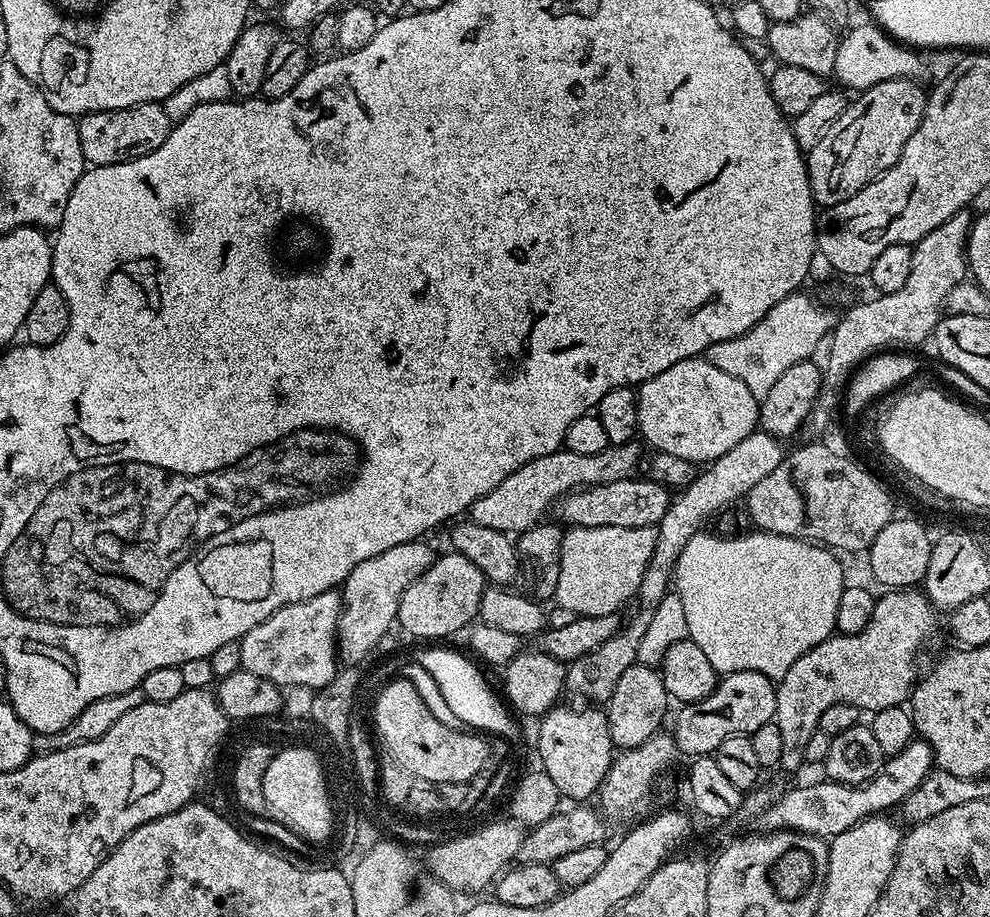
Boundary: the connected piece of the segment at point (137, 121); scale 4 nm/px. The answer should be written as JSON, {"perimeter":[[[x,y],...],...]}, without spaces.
{"perimeter":[[[160,102],[88,112],[78,120],[78,142],[82,142],[85,165],[94,168],[114,166],[158,150],[158,146],[162,146],[162,142],[166,142],[172,132],[172,126],[173,122]]]}

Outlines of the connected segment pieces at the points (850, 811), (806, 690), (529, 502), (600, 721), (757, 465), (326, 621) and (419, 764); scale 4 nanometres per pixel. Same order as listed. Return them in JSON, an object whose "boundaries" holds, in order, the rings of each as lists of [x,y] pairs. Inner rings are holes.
{"boundaries":[[[[913,738],[906,746],[906,750],[898,750],[896,756],[887,757],[881,763],[880,768],[874,774],[874,778],[864,781],[862,784],[840,784],[837,780],[821,779],[821,784],[804,784],[801,788],[792,788],[785,796],[780,795],[773,799],[771,806],[764,811],[762,817],[763,826],[768,830],[788,829],[791,832],[801,832],[821,838],[831,838],[842,834],[842,830],[850,830],[858,822],[862,822],[867,816],[879,816],[887,813],[887,808],[894,809],[914,790],[918,790],[919,784],[926,778],[928,772],[934,768],[932,751],[930,746],[919,738]]],[[[888,590],[877,599],[874,614],[870,614],[870,622],[866,622],[866,630],[858,630],[858,634],[842,636],[833,634],[823,640],[814,650],[802,654],[790,670],[776,684],[776,718],[774,723],[782,733],[781,769],[796,772],[804,764],[804,747],[810,734],[818,731],[820,715],[829,706],[838,702],[846,702],[859,708],[861,713],[871,714],[887,708],[901,707],[911,697],[912,689],[918,679],[916,672],[916,652],[924,648],[924,643],[932,636],[936,628],[937,613],[932,603],[920,590]]],[[[639,443],[631,444],[614,444],[598,454],[574,454],[573,452],[559,451],[551,452],[545,456],[534,458],[526,462],[518,470],[514,470],[507,478],[504,479],[498,487],[490,494],[478,498],[472,503],[470,509],[470,519],[478,526],[490,526],[499,532],[509,534],[519,534],[525,532],[527,528],[533,528],[535,524],[541,523],[548,512],[548,507],[555,505],[560,497],[565,496],[568,492],[575,492],[577,488],[587,488],[590,484],[609,484],[619,480],[630,480],[641,471],[642,456],[640,460]]],[[[596,706],[580,707],[584,708],[551,708],[539,721],[540,733],[536,736],[543,772],[550,774],[561,797],[568,799],[569,796],[572,802],[584,802],[587,796],[595,797],[599,793],[614,759],[605,713]]],[[[757,430],[751,432],[742,442],[738,442],[722,454],[722,458],[711,461],[690,482],[690,486],[679,489],[669,499],[666,514],[662,514],[660,523],[656,525],[656,541],[654,542],[654,554],[650,554],[648,569],[642,574],[642,582],[638,586],[634,597],[635,603],[640,603],[640,609],[629,620],[621,623],[620,631],[614,634],[614,638],[606,638],[598,650],[590,650],[590,654],[582,654],[582,658],[571,661],[567,665],[564,674],[564,687],[569,693],[581,696],[584,702],[606,702],[614,693],[619,678],[625,673],[626,668],[637,663],[639,640],[646,632],[650,620],[654,616],[655,608],[662,598],[670,592],[676,570],[676,563],[683,547],[690,542],[690,538],[699,533],[706,518],[719,508],[732,504],[735,500],[743,501],[766,478],[766,474],[772,473],[786,455],[781,441],[769,432]],[[600,700],[600,701],[596,701]]],[[[339,591],[323,592],[309,600],[299,600],[293,604],[283,604],[276,612],[270,614],[254,630],[250,630],[239,640],[242,650],[243,671],[258,674],[258,678],[266,678],[270,682],[287,686],[293,684],[296,688],[325,688],[338,671],[338,645],[336,643],[336,627],[340,621],[342,596]]],[[[392,678],[387,683],[388,685],[376,696],[376,732],[380,735],[381,742],[388,747],[389,754],[394,758],[392,760],[410,774],[430,782],[468,783],[468,780],[487,764],[489,741],[483,735],[473,734],[468,730],[460,732],[438,722],[438,719],[430,714],[429,707],[419,698],[417,690],[414,690],[410,681]]]]}

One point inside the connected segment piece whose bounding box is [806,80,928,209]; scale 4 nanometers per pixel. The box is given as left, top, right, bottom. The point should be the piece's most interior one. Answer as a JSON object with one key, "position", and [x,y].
{"position":[864,143]}

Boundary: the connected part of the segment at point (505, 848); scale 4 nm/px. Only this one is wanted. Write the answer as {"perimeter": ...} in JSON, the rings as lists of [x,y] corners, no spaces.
{"perimeter":[[[511,819],[496,820],[493,824],[484,824],[481,828],[466,833],[465,836],[433,843],[427,849],[426,867],[445,886],[451,888],[453,893],[480,892],[488,883],[489,887],[515,859],[525,835],[525,829]]]}

